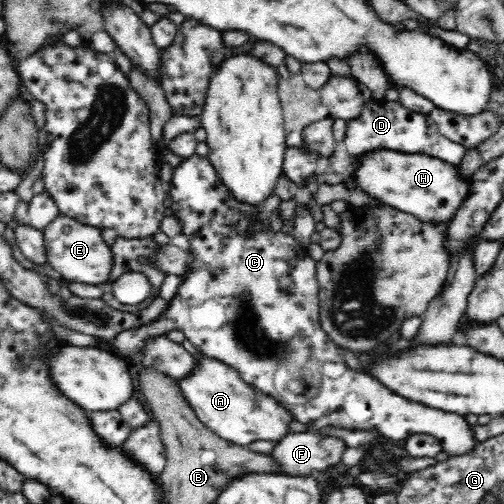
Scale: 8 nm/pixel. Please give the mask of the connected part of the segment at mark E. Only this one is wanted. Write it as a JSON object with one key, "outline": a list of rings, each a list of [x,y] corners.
{"outline":[[[61,215],[44,230],[47,261],[67,282],[82,282],[82,284],[98,285],[108,280],[112,270],[111,246],[106,244],[102,229],[97,229],[79,223],[76,219]]]}

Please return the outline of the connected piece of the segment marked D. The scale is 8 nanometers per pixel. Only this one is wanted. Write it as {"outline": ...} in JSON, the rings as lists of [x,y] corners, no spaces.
{"outline":[[[366,101],[358,118],[351,122],[346,120],[343,141],[351,157],[380,149],[394,149],[403,153],[425,154],[456,166],[460,165],[468,150],[463,144],[452,142],[449,138],[440,134],[430,115],[409,111],[398,101],[384,101],[383,104]]]}

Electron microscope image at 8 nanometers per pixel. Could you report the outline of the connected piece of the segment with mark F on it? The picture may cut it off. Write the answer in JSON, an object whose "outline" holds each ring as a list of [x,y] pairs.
{"outline":[[[312,431],[290,432],[280,440],[271,456],[288,475],[309,477],[317,471],[339,465],[347,448],[343,440],[334,436],[320,436]]]}

